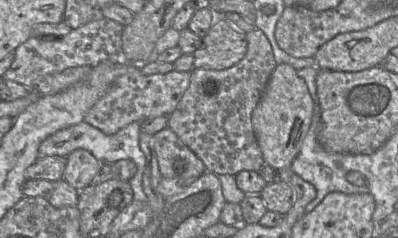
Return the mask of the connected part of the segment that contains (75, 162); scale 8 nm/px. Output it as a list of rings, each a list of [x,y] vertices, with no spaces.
[[[73,150],[66,157],[66,167],[63,180],[81,191],[90,184],[100,168],[100,162],[87,150]]]

